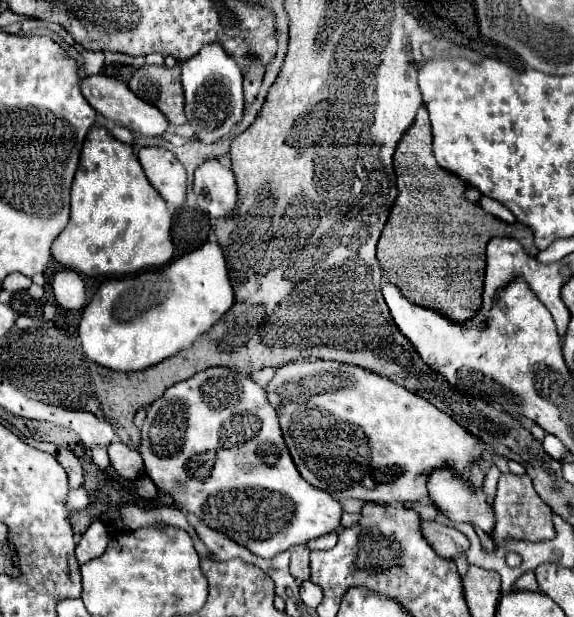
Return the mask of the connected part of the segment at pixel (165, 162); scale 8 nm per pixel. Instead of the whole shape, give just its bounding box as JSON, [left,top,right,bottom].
[137,146,185,208]

